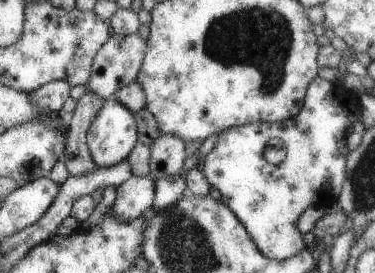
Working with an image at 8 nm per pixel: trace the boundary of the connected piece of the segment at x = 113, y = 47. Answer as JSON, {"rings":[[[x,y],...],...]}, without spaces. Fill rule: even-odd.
{"rings":[[[137,33],[129,36],[114,34],[99,50],[93,59],[92,73],[84,89],[102,101],[112,97],[114,92],[136,81],[147,52],[146,41]]]}

